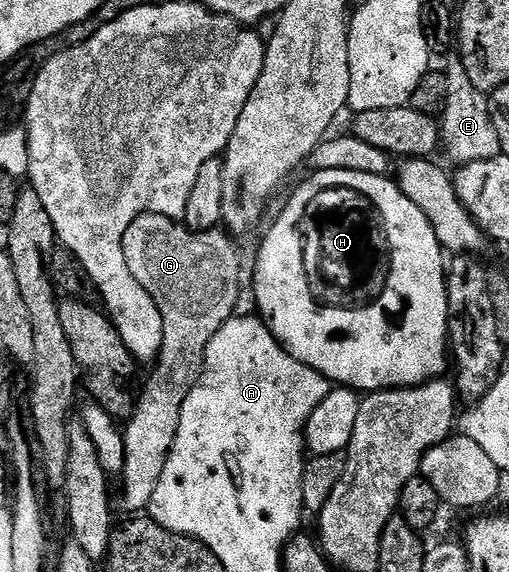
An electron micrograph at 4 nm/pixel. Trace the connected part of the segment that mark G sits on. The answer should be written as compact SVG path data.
M158 213L139 215L131 223L131 227L127 227L127 235L123 235L123 259L127 259L127 271L131 271L131 275L135 275L135 283L139 283L139 287L143 287L143 291L147 291L147 295L151 295L155 307L159 307L159 315L163 315L163 343L161 344L161 354L158 355L155 362L157 370L154 371L153 378L146 383L145 390L142 393L140 390L133 407L133 415L129 418L123 429L125 435L125 466L119 475L119 481L121 481L121 501L127 508L137 509L133 511L148 510L151 495L155 495L155 487L159 487L159 479L163 475L163 467L167 467L169 452L175 443L175 435L179 431L179 415L183 411L183 403L187 403L187 395L191 395L195 383L199 383L201 372L205 369L207 343L211 343L211 339L215 339L215 331L219 331L219 327L223 327L223 323L227 323L238 312L237 300L241 297L241 253L237 250L236 243L228 236L232 237L221 227L216 229L190 229L188 225L180 220L164 217Z

